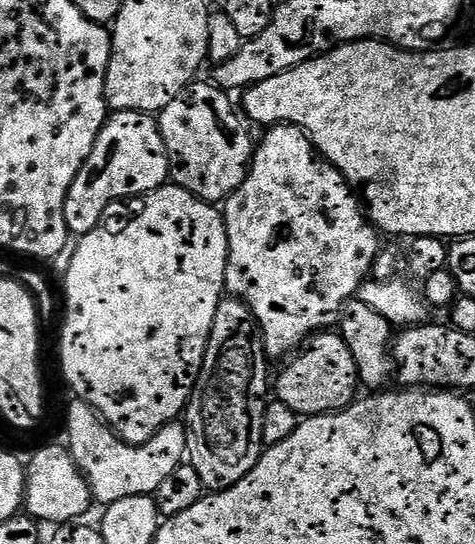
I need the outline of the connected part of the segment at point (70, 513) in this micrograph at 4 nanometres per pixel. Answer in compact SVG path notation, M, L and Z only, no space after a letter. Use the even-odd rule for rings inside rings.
M64 445L45 446L42 450L37 450L33 454L33 459L27 462L25 471L25 500L24 509L28 517L36 520L38 523L53 522L52 524L73 524L89 510L89 505L94 505L95 499L89 491L89 485L80 468L75 464L72 454Z

